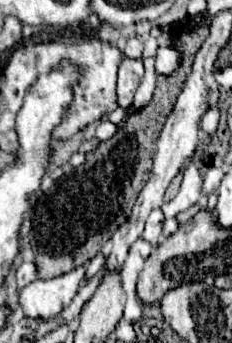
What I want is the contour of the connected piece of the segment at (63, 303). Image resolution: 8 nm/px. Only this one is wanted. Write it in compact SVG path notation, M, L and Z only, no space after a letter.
M77 267L65 275L53 279L37 279L19 293L19 305L31 319L53 319L57 317L75 297L85 267Z

